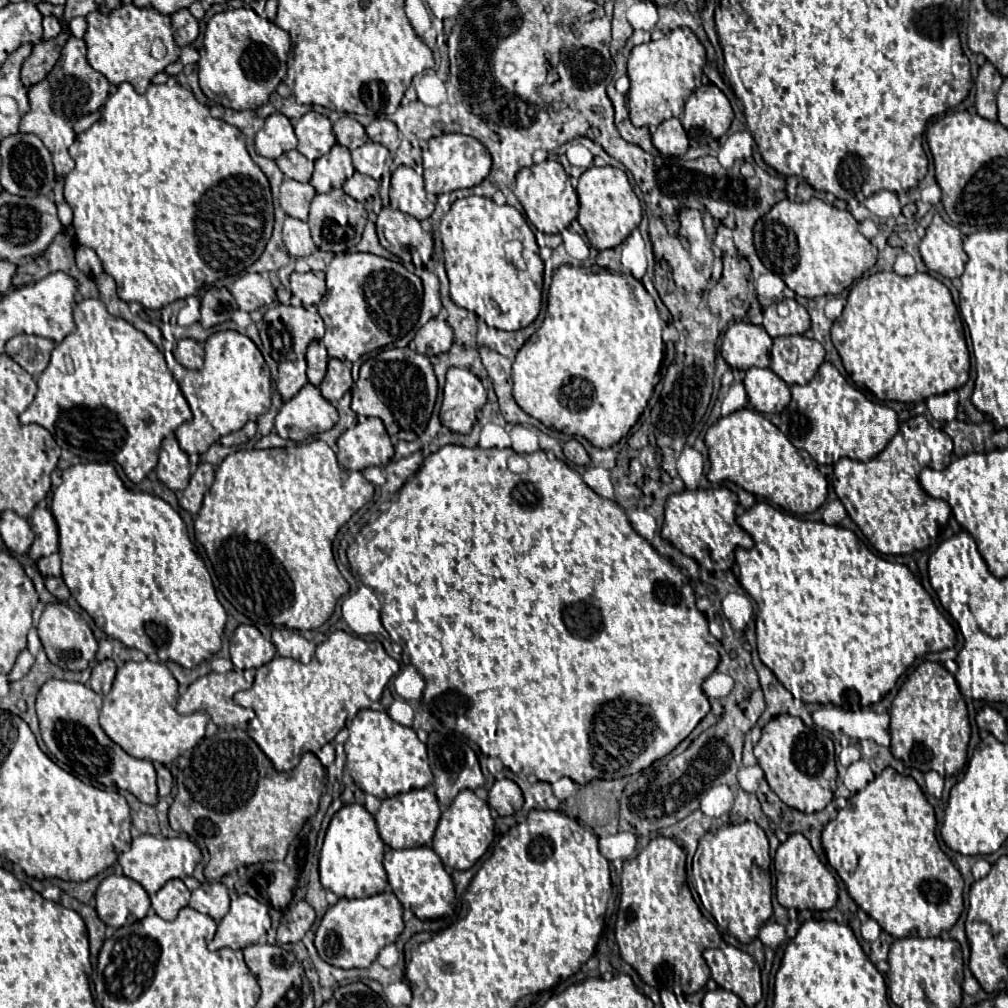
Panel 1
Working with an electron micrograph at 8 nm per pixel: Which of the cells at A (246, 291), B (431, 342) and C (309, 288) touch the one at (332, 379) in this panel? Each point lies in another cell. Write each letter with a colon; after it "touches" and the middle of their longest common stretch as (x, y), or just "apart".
A: apart
B: apart
C: apart

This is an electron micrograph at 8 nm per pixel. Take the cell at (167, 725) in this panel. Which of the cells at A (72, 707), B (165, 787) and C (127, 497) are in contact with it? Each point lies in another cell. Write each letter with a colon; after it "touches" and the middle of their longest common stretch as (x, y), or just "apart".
A: touches (113, 740)
B: touches (161, 763)
C: touches (156, 660)

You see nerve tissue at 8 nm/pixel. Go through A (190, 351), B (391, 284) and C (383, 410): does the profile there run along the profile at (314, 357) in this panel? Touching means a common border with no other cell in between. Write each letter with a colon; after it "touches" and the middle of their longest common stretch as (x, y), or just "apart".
A: apart
B: touches (326, 348)
C: apart

